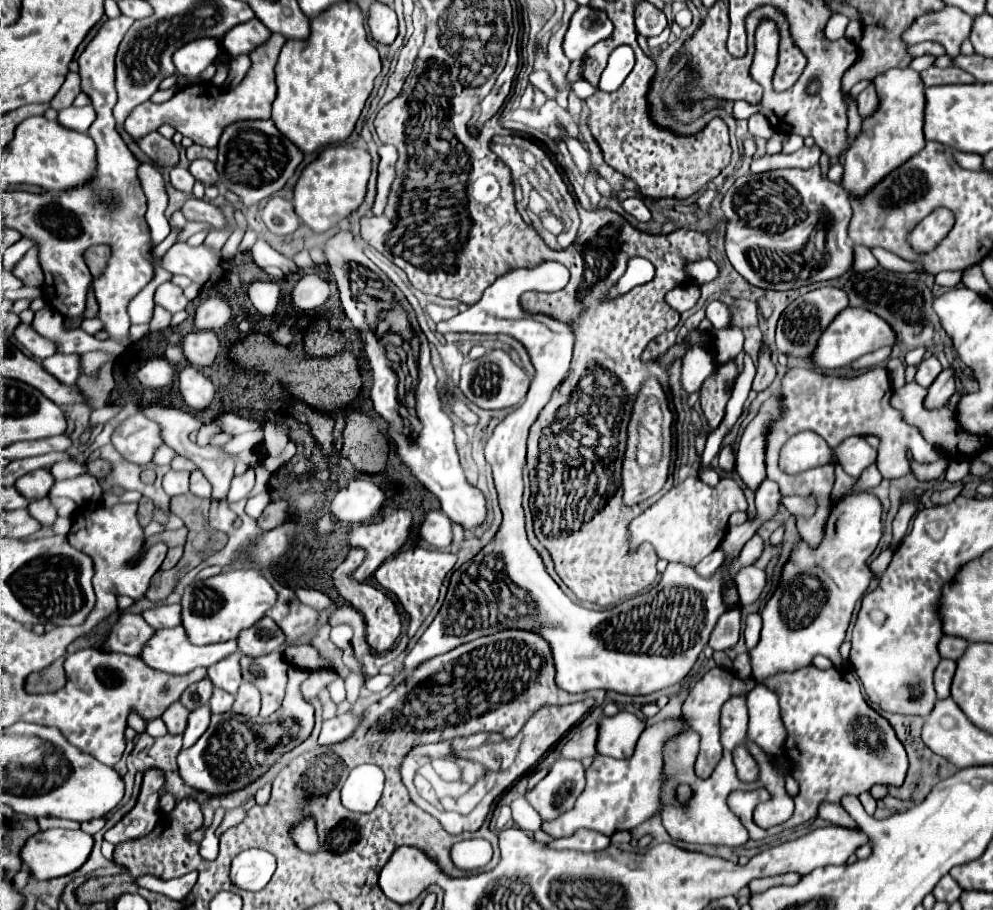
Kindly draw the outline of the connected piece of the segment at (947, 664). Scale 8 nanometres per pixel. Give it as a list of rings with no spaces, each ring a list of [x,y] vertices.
[[[941,659],[941,663],[935,669],[935,691],[937,691],[937,699],[945,699],[949,697],[949,687],[951,687],[951,679],[955,673],[957,663],[951,659]]]

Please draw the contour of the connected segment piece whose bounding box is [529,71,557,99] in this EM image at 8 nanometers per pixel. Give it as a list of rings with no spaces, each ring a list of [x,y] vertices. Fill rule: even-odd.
[[[533,71],[533,73],[529,75],[529,83],[531,83],[533,87],[541,89],[541,91],[547,95],[547,99],[555,99],[557,89],[555,89],[555,85],[551,83],[547,71]]]

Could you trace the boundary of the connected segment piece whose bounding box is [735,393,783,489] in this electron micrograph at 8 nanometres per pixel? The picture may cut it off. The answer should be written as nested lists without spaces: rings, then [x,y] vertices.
[[[781,393],[771,395],[759,409],[759,413],[753,417],[753,421],[745,427],[745,433],[737,447],[737,473],[747,483],[747,487],[757,489],[761,481],[765,479],[765,447],[767,447],[767,435],[769,427],[781,419]]]

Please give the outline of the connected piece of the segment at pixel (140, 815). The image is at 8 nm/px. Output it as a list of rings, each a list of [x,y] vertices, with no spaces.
[[[147,769],[143,773],[141,793],[135,807],[105,833],[105,839],[111,843],[127,841],[149,835],[159,821],[159,795],[165,783],[165,773],[161,769]]]

